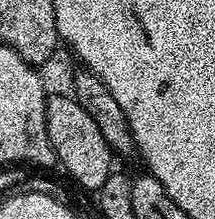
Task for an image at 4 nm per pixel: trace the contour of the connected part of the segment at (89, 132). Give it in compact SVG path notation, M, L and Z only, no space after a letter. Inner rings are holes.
M68 93L57 94L48 99L45 104L45 115L47 116L47 136L53 146L56 161L89 192L96 192L107 180L111 173L109 166L115 161L114 155L109 149L107 140L103 140L103 132L95 125L95 120L83 112L83 108L77 103L77 99Z

